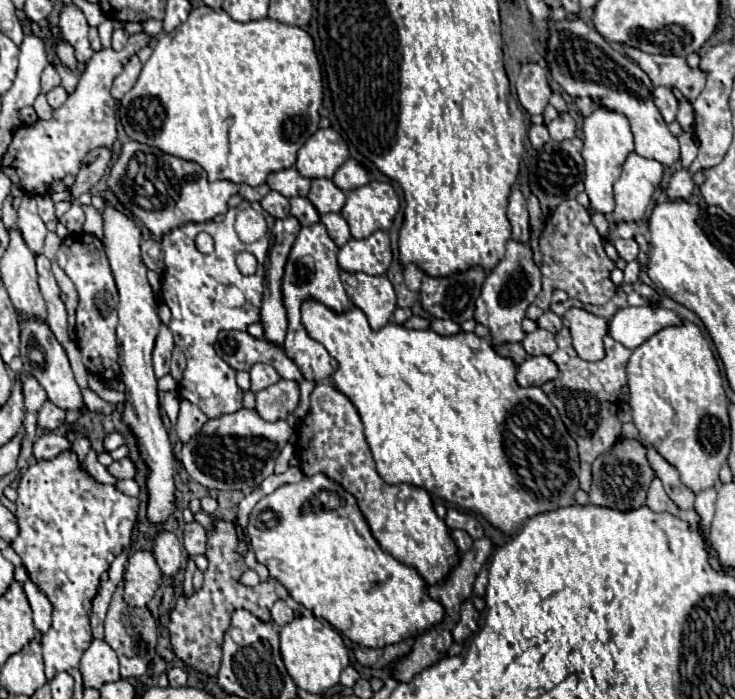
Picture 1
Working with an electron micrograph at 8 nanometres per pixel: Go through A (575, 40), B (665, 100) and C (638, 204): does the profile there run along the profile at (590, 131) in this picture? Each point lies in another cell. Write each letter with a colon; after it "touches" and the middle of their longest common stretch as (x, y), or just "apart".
A: touches (624, 116)
B: apart
C: touches (616, 181)

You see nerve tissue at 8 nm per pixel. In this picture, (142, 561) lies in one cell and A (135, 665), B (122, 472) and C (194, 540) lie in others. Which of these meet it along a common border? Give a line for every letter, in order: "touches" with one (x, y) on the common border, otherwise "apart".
A: touches (128, 603)
B: apart
C: apart

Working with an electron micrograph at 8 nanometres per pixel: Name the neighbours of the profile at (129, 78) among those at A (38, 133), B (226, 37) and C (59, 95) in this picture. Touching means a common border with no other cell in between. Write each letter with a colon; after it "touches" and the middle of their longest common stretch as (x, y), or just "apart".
A: touches (116, 76)
B: touches (134, 83)
C: apart

